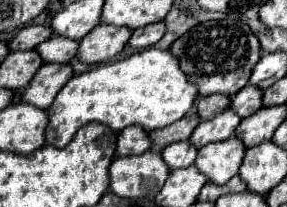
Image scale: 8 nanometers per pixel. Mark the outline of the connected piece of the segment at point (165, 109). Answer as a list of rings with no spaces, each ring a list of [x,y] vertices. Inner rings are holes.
[[[146,48],[124,60],[100,64],[90,72],[76,74],[56,96],[54,106],[48,110],[50,126],[46,132],[48,144],[64,148],[76,130],[90,122],[100,122],[120,132],[126,126],[138,124],[146,132],[164,128],[176,122],[194,106],[198,98],[196,86],[188,82],[180,70],[180,62],[174,60],[172,52]],[[54,134],[58,138],[54,138]]]

